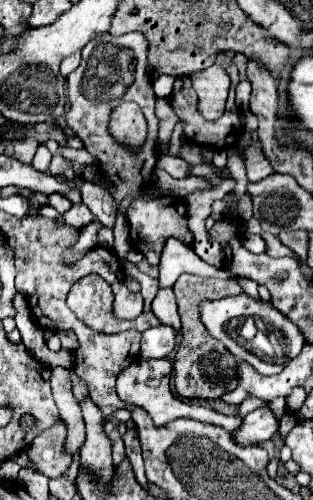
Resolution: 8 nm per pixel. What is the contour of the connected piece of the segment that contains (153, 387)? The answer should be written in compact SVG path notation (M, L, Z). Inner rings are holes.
M136 360L132 362L126 370L120 372L120 398L124 402L130 402L130 404L136 404L136 406L142 406L154 420L154 424L166 424L174 418L180 418L180 416L188 416L188 418L194 418L194 420L200 420L200 422L218 422L222 424L228 432L230 430L236 430L236 426L240 424L240 418L236 416L222 416L218 412L214 412L212 408L204 408L204 406L196 406L196 404L188 404L188 402L182 402L178 398L172 396L170 392L170 370L172 370L172 364L168 360Z

